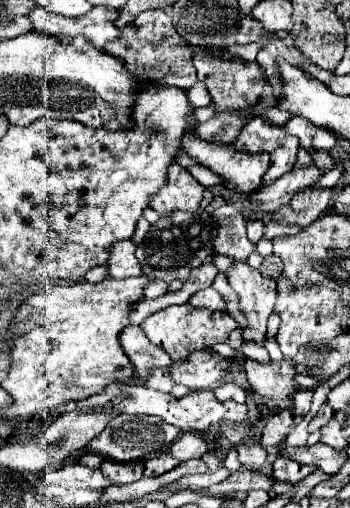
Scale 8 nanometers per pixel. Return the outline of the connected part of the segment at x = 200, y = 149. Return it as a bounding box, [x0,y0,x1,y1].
[181,131,269,195]

